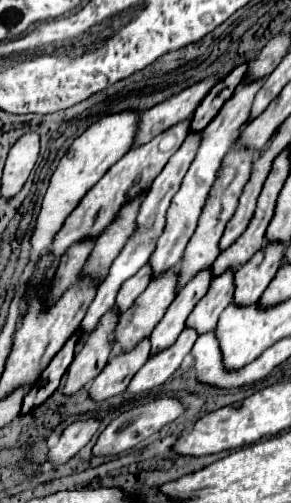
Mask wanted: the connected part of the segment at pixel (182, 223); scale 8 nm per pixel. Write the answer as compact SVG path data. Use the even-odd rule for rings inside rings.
M262 80L248 84L248 86L238 86L232 94L232 98L220 108L218 116L206 126L204 134L202 134L202 144L198 146L196 158L190 164L190 170L184 176L184 182L178 190L178 194L172 198L172 204L166 212L166 228L158 240L158 246L154 250L154 256L150 258L150 264L154 268L154 276L176 266L182 258L182 252L190 240L190 236L194 234L194 228L198 224L198 216L202 212L202 204L206 204L206 196L210 192L210 184L214 184L214 176L218 172L218 164L222 164L222 156L226 156L226 152L230 150L230 144L234 144L234 140L238 140L240 136L240 126L248 120L250 114L250 106L252 100L258 92L258 88L262 88Z

